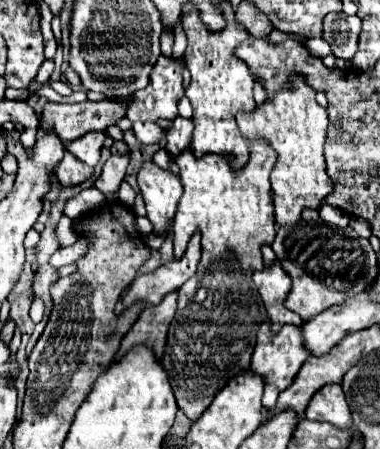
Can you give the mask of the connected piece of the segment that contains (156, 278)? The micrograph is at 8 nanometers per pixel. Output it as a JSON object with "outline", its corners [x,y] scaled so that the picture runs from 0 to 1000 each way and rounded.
{"outline":[[[508,526],[492,548],[492,561],[476,579],[450,579],[450,584],[418,592],[397,610],[361,615],[350,624],[350,633],[334,641],[334,650],[324,655],[318,686],[339,686],[361,668],[397,677],[397,682],[418,677],[445,650],[471,646],[518,606],[524,575],[529,575],[524,526]]]}

